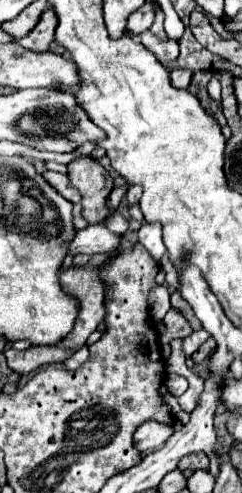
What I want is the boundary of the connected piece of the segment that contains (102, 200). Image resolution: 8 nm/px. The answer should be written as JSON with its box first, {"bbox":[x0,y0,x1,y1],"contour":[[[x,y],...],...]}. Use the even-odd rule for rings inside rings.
{"bbox":[68,157,114,223],"contour":[[[80,157],[68,165],[70,183],[78,187],[82,193],[84,217],[88,223],[102,223],[112,215],[108,207],[108,195],[114,189],[114,181],[110,173],[94,159]]]}

